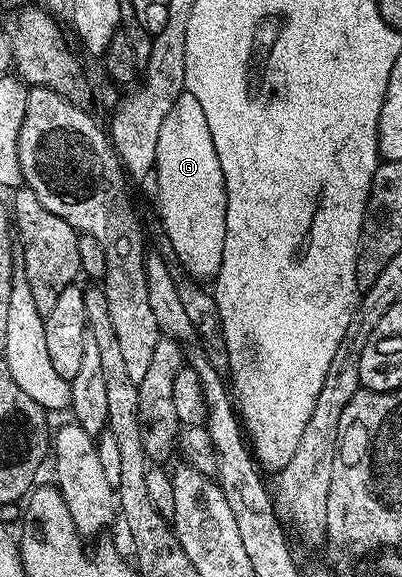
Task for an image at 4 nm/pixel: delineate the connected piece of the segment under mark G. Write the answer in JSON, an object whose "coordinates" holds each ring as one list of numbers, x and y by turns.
{"coordinates":[[184,92,177,96,157,138,157,153,153,170,153,182,159,192,159,213,157,219,163,224,163,234,171,244,171,253,180,261,181,269,196,279,214,278,221,267,225,251,225,211,227,210,227,192,225,175,221,175,221,159,213,147,213,135,209,135,209,123,205,120,205,111,197,103,197,95]]}

